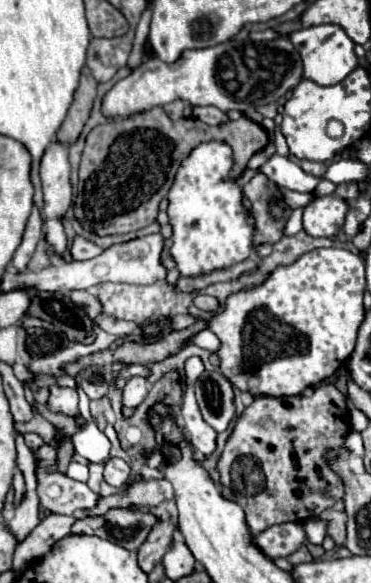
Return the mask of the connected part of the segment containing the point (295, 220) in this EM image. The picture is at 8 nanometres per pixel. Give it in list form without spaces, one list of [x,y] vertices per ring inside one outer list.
[[[294,209],[284,225],[284,235],[290,237],[290,235],[296,235],[298,231],[302,231],[302,209]]]

